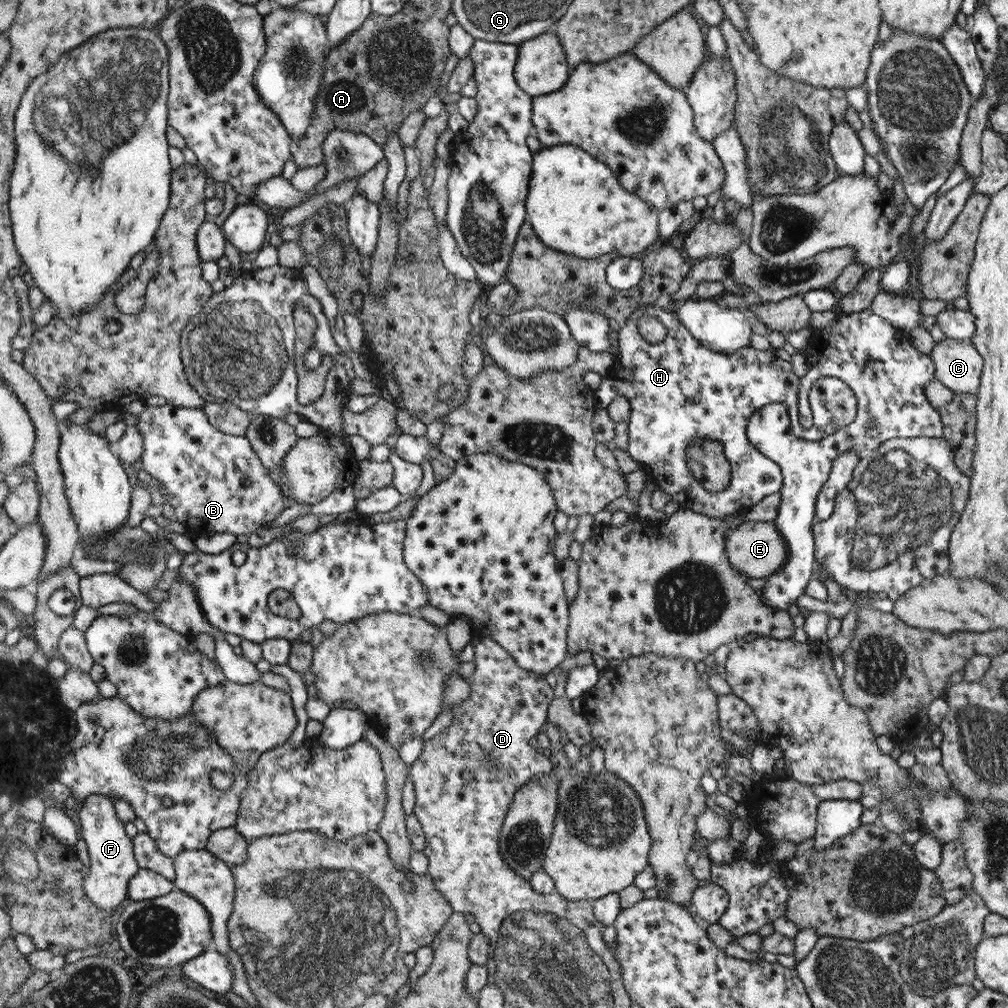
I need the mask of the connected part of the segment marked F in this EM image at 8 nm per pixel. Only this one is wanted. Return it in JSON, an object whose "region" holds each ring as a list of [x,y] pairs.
{"region":[[[88,795],[82,801],[80,809],[80,834],[88,847],[90,868],[85,879],[84,889],[87,896],[100,910],[119,913],[120,909],[129,901],[128,891],[132,878],[139,873],[139,861],[135,859],[134,841],[126,834],[126,825],[115,814],[113,801],[106,795]]]}

